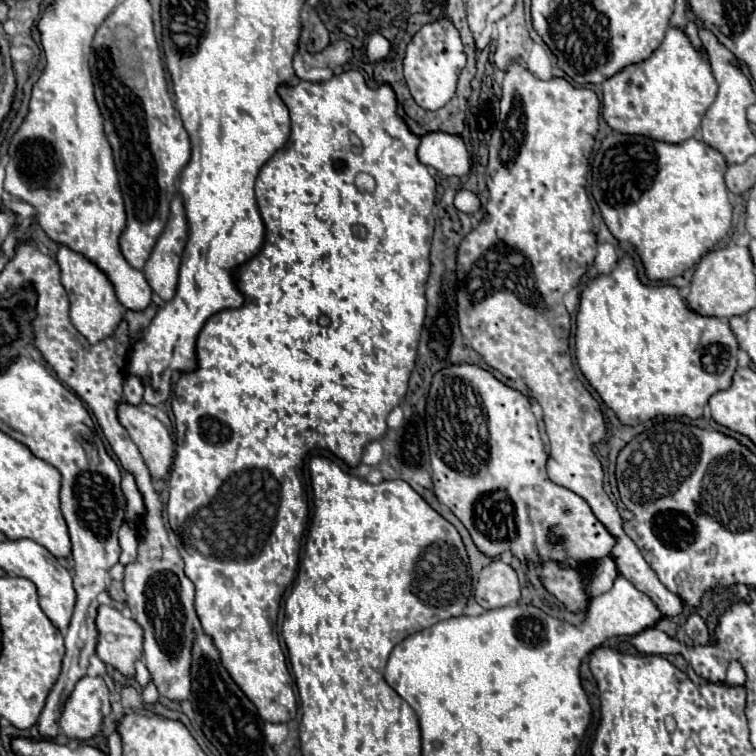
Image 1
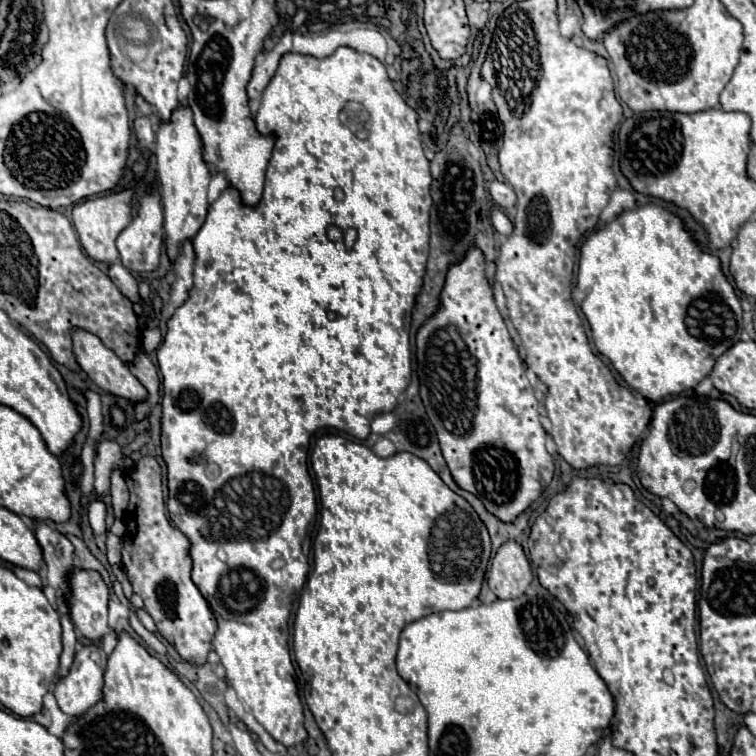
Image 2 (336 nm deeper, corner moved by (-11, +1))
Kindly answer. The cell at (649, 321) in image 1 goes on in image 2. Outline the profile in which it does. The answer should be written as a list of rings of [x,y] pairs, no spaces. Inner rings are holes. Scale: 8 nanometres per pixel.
[[[653,203],[643,205],[643,207],[635,207],[631,211],[623,211],[613,223],[609,223],[603,229],[595,231],[593,235],[589,235],[589,239],[581,247],[577,289],[585,293],[585,299],[581,303],[581,311],[583,311],[583,315],[589,321],[591,335],[593,335],[593,343],[595,343],[597,351],[611,361],[611,365],[615,367],[615,371],[623,377],[623,381],[631,389],[639,391],[645,399],[649,399],[653,403],[659,403],[659,401],[663,401],[663,397],[669,397],[669,395],[681,395],[687,389],[695,389],[701,379],[709,377],[709,373],[715,367],[715,361],[723,353],[727,353],[741,339],[741,333],[743,333],[743,311],[741,311],[741,303],[739,303],[739,299],[737,299],[735,289],[731,287],[731,283],[723,277],[719,259],[715,255],[703,253],[697,247],[697,243],[691,239],[691,233],[687,233],[683,229],[683,223],[681,223],[681,219],[677,215],[673,215],[667,209],[663,209],[659,205],[653,205]]]

